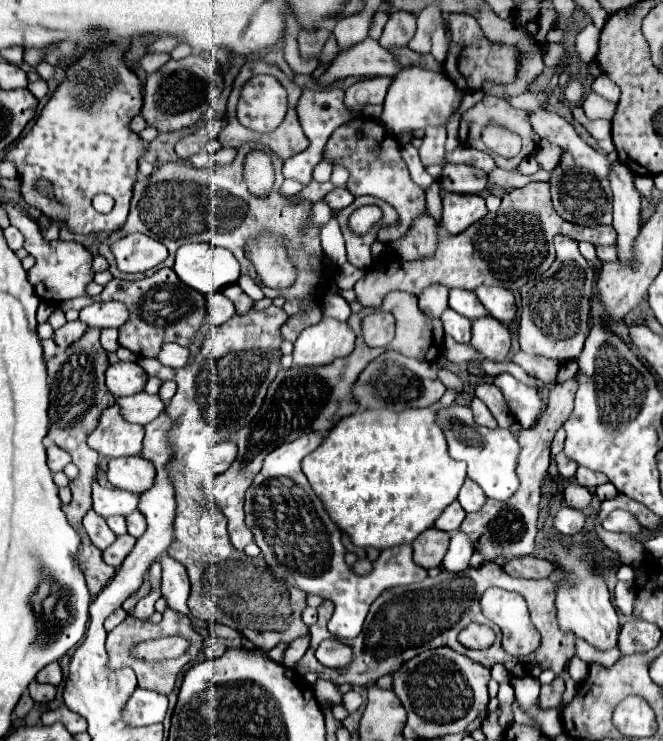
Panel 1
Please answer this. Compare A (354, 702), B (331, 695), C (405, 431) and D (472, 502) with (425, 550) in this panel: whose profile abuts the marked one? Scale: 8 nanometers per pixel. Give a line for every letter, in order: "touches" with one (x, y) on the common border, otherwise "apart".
A: apart
B: apart
C: touches (420, 533)
D: apart

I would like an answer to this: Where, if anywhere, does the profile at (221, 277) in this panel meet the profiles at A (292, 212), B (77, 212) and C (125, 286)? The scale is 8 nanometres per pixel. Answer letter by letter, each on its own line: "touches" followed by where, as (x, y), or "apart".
A: touches (216, 245)
B: apart
C: touches (186, 283)

